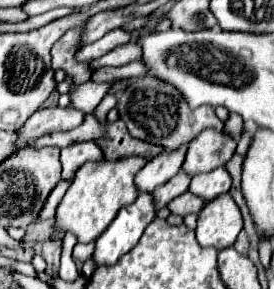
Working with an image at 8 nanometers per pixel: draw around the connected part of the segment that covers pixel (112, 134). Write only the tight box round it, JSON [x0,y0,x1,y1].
[31,114,165,160]

